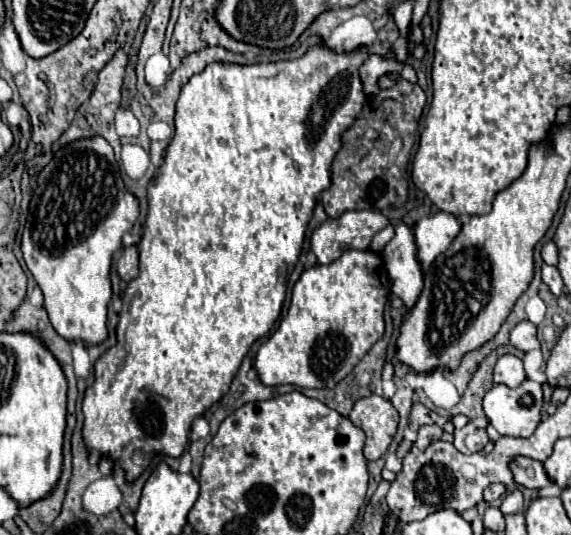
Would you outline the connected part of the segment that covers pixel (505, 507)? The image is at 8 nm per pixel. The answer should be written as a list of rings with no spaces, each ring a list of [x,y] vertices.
[[[510,489],[510,491],[508,491],[508,495],[504,497],[504,501],[502,501],[500,509],[502,509],[502,513],[504,513],[504,515],[524,511],[524,509],[522,509],[522,493],[520,493],[518,489]]]

